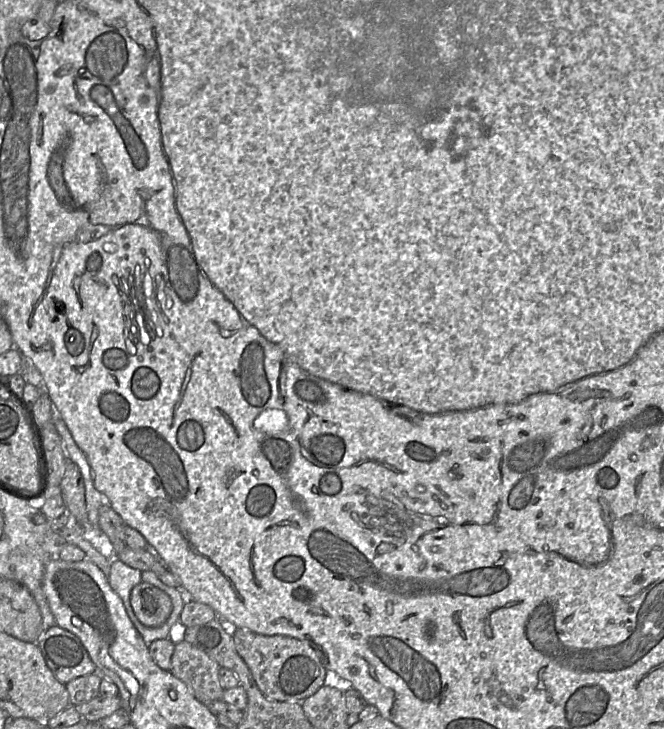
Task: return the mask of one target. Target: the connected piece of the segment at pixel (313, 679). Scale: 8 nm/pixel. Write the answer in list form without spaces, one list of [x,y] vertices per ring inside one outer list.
[[[230,628],[236,650],[263,695],[272,701],[301,703],[326,684],[326,669],[307,642],[282,635],[265,636],[245,628]]]

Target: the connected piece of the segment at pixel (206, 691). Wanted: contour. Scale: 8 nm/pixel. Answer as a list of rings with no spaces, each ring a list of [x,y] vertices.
[[[182,640],[175,644],[170,672],[184,682],[204,705],[222,698],[220,666],[204,651]]]

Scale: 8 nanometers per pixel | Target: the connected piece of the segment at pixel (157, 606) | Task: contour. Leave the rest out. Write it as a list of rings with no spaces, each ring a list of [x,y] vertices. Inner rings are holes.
[[[143,581],[132,588],[130,603],[137,619],[152,628],[162,626],[173,609],[171,599],[164,591]]]

